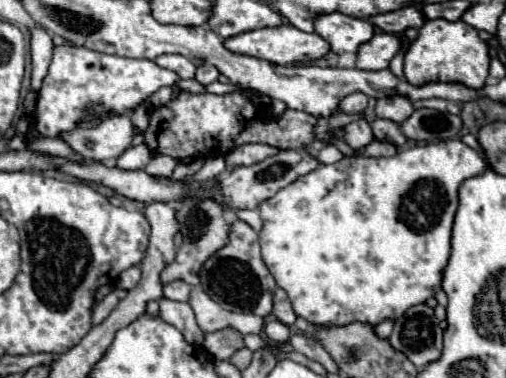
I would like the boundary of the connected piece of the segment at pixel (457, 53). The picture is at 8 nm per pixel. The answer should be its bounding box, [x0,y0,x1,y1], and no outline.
[405,21,489,89]

